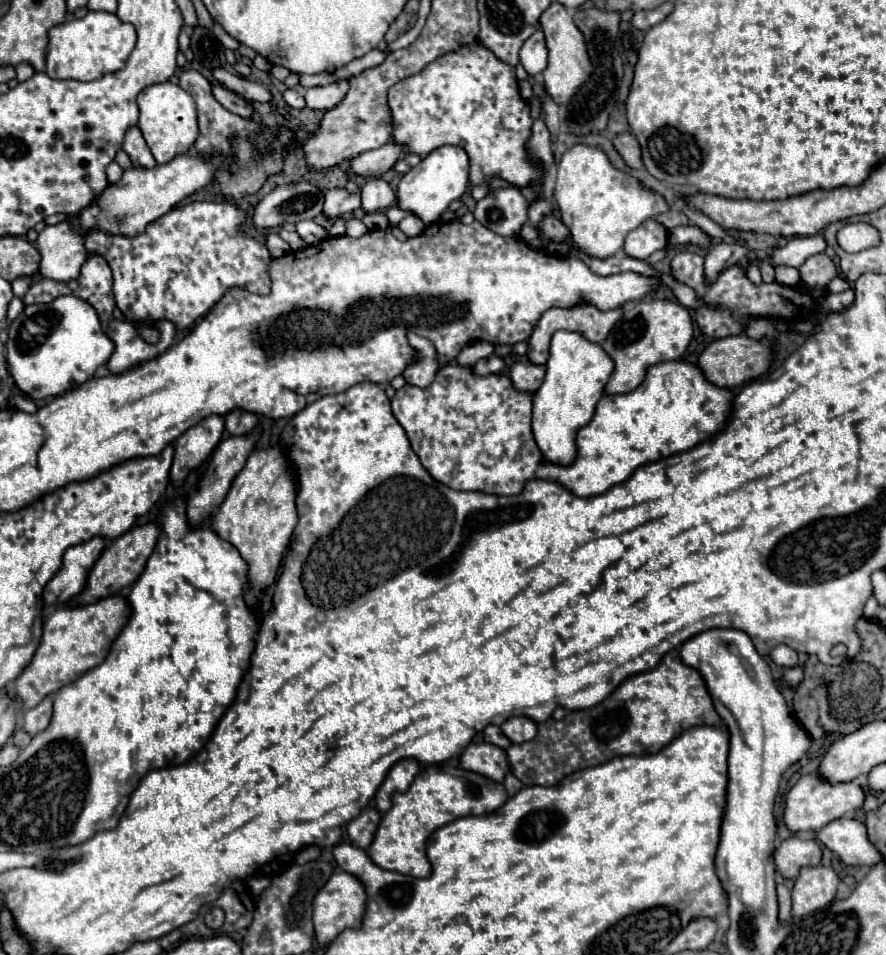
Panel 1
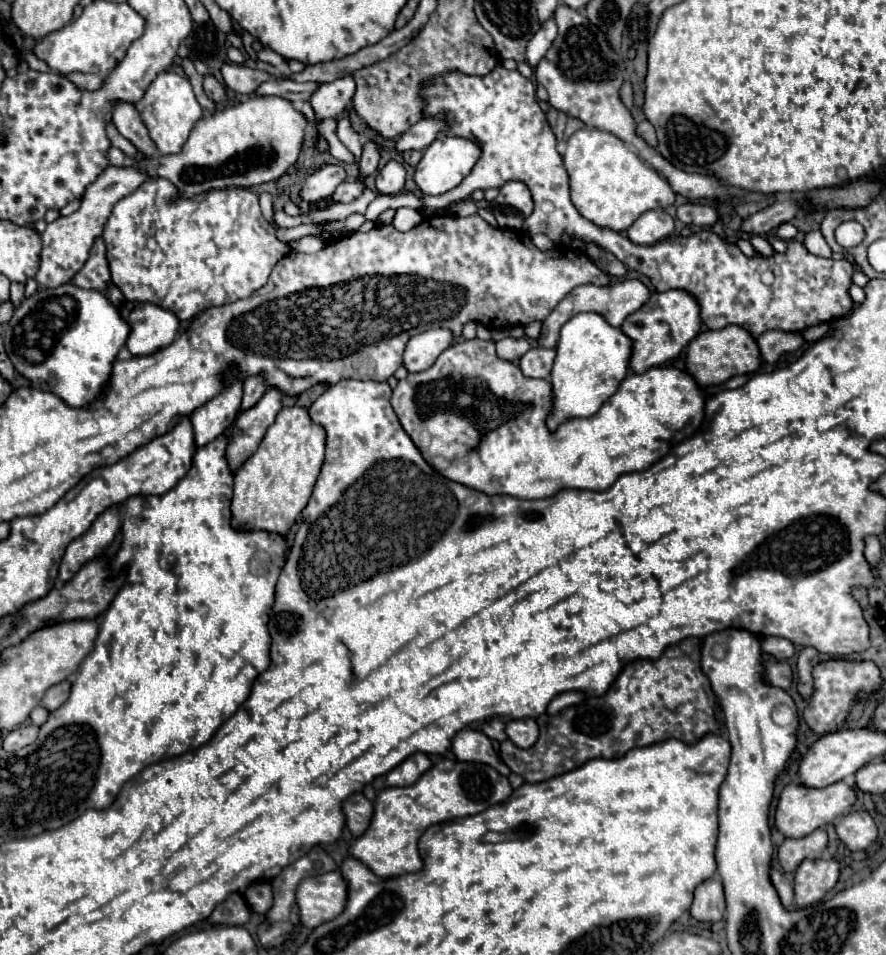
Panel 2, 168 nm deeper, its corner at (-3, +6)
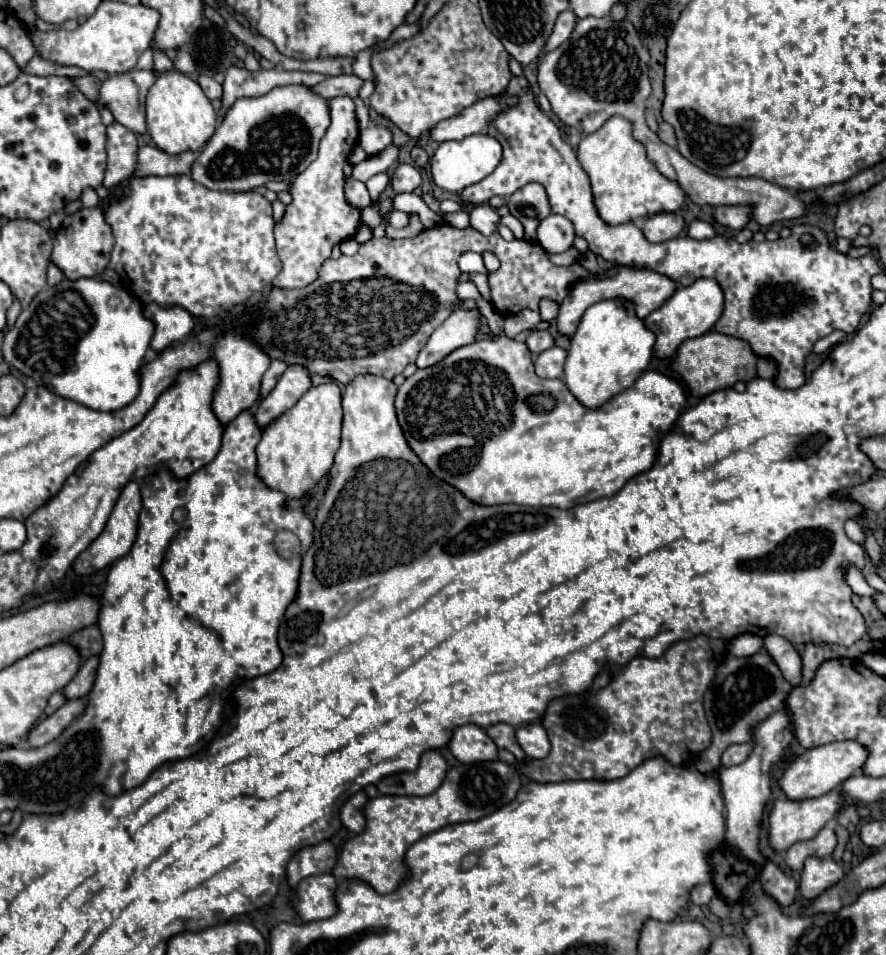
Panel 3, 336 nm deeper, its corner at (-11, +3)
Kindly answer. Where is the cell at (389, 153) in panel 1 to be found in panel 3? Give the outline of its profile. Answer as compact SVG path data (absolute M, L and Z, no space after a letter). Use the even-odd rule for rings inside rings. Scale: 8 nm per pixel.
M499 95L499 99L495 97L487 97L477 101L475 105L463 109L463 113L449 117L445 121L439 121L431 133L429 133L429 141L431 143L443 143L449 139L463 139L467 135L475 135L475 133L483 133L489 125L489 121L507 105L515 103L513 97L507 95Z

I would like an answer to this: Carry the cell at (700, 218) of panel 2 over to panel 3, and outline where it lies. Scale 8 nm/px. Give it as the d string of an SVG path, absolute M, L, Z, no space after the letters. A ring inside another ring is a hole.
M719 205L715 207L715 213L713 213L715 221L719 225L725 225L725 227L731 227L731 229L743 229L747 225L747 221L751 219L751 209L749 207L741 207L741 205Z

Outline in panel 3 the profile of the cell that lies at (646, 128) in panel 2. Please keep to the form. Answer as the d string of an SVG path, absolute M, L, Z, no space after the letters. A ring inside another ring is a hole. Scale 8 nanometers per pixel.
M663 121L663 123L659 123L657 137L659 137L663 143L671 145L671 147L675 147L675 145L677 145L677 141L675 141L675 131L673 131L673 129L671 129L671 125L667 125L665 121Z

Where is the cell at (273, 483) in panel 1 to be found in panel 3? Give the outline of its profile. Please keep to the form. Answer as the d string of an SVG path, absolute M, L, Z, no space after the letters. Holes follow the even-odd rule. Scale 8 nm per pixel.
M333 381L311 387L291 409L263 431L257 445L257 477L269 489L285 493L287 499L307 499L333 465L333 457L341 443L341 417L339 387Z

